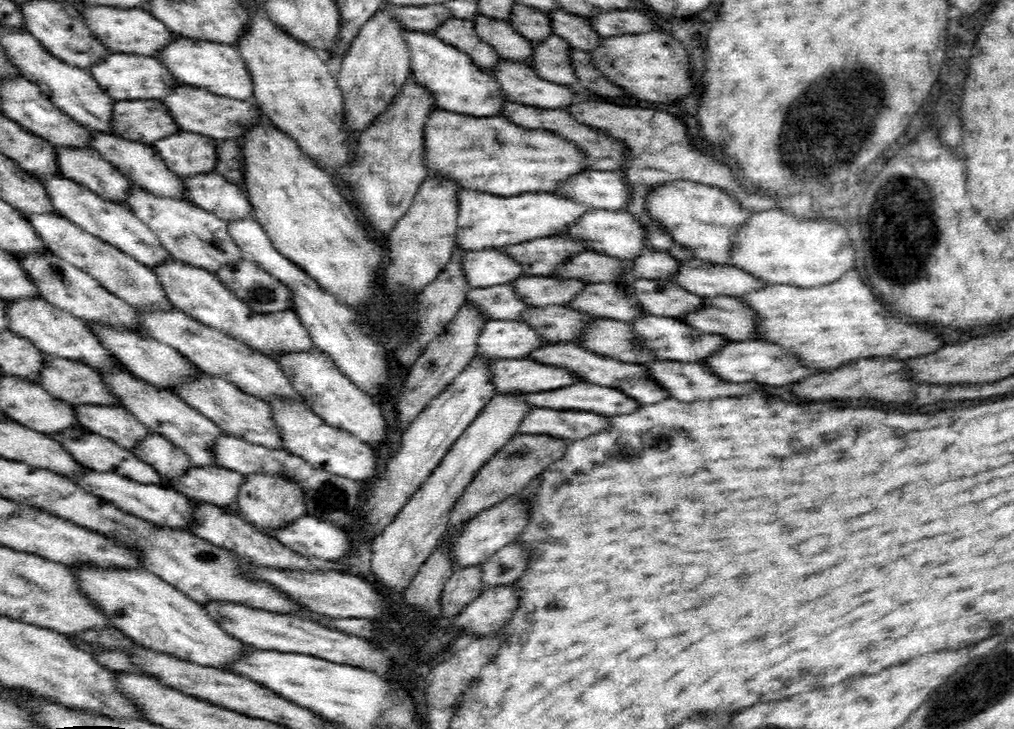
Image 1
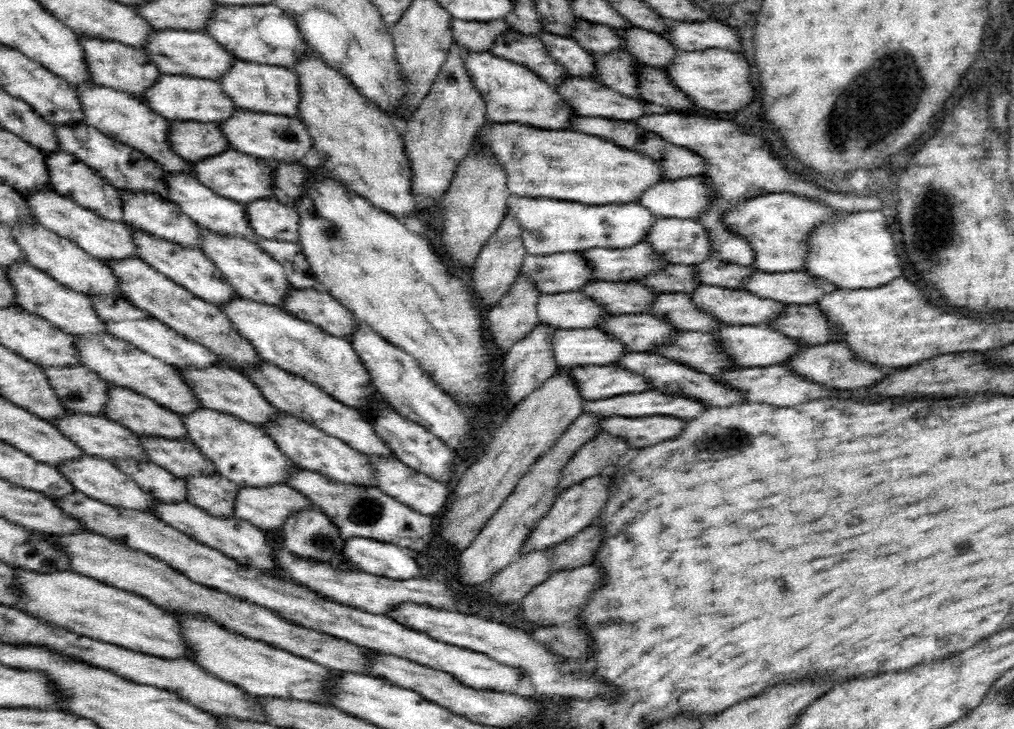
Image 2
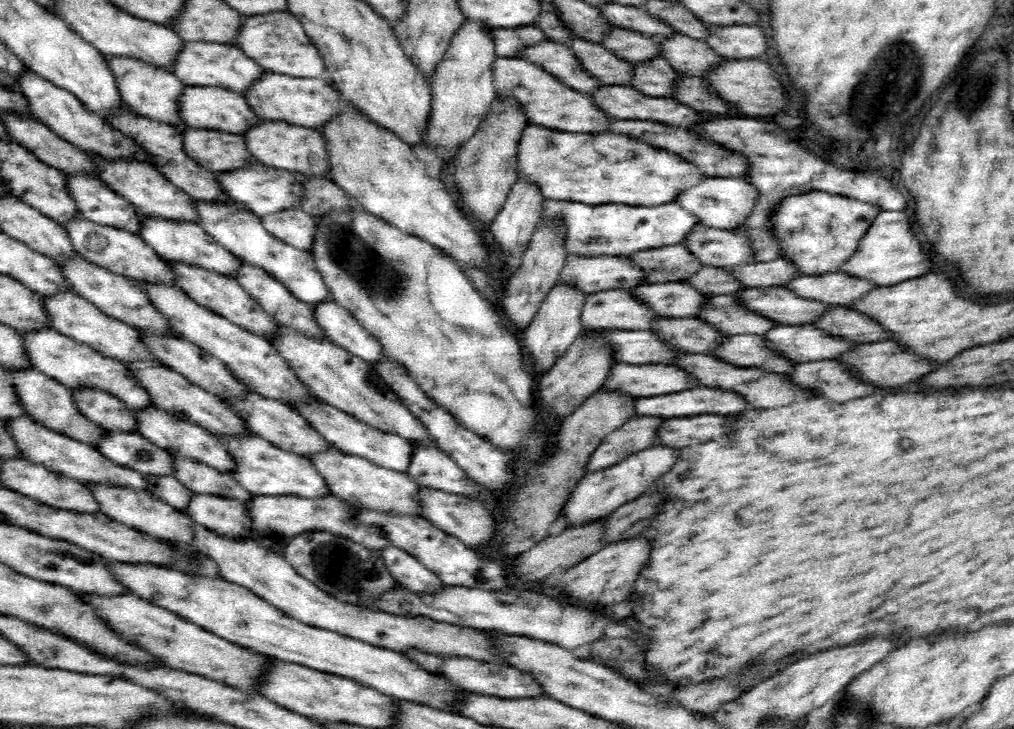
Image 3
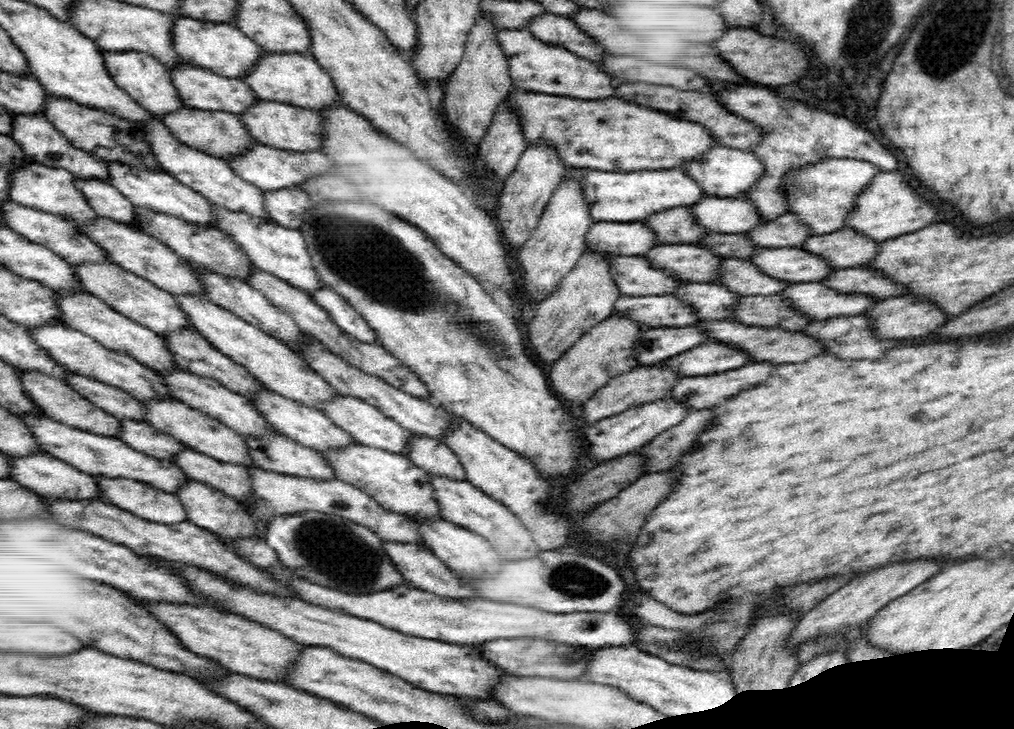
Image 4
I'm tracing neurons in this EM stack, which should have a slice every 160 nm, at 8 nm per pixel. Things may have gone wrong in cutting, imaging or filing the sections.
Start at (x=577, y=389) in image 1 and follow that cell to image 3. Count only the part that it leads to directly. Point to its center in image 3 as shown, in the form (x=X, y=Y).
(x=694, y=402)

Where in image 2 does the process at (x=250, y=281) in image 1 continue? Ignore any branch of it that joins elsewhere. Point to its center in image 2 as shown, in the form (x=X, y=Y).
(x=314, y=306)

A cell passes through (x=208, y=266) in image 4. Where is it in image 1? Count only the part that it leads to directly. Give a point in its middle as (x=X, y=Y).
(x=86, y=166)

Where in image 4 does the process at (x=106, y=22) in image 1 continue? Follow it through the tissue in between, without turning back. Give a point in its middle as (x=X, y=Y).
(x=221, y=48)

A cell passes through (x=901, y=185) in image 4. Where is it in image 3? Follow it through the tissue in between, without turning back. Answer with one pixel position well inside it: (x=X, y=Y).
(x=890, y=253)

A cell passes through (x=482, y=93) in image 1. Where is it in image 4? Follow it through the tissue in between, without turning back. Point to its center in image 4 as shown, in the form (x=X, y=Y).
(x=536, y=68)

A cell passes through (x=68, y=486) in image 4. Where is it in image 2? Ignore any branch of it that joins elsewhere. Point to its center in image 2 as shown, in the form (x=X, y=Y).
(x=2, y=460)

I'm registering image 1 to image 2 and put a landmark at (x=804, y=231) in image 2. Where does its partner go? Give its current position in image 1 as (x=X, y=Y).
(x=772, y=227)

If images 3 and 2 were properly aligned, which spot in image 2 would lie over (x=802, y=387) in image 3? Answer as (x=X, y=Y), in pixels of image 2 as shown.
(x=802, y=387)

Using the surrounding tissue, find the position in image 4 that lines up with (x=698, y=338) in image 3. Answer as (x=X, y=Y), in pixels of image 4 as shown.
(x=671, y=301)

